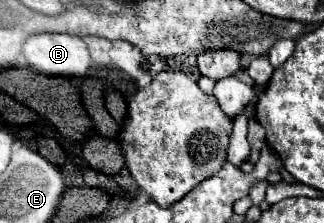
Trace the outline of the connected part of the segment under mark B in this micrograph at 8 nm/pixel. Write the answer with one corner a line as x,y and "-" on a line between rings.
37,34
25,40
23,56
27,64
47,76
87,76
91,68
89,48
79,36

